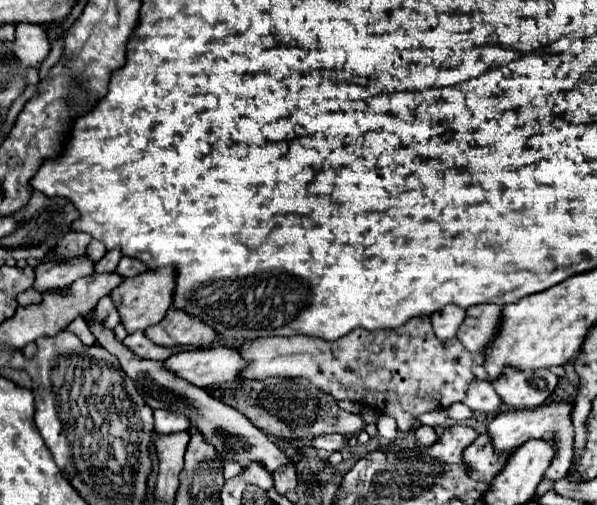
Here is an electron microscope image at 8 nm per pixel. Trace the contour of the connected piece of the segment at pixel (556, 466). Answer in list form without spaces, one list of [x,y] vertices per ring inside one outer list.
[[[558,402],[558,404],[548,404],[548,406],[540,406],[534,410],[506,410],[500,412],[492,418],[492,422],[488,424],[488,434],[492,440],[492,446],[498,454],[506,454],[516,450],[518,446],[522,446],[526,440],[530,438],[556,438],[558,442],[558,456],[552,459],[550,468],[546,471],[544,479],[557,480],[565,477],[572,464],[572,450],[570,450],[570,434],[574,434],[570,430],[570,404],[568,402]]]

